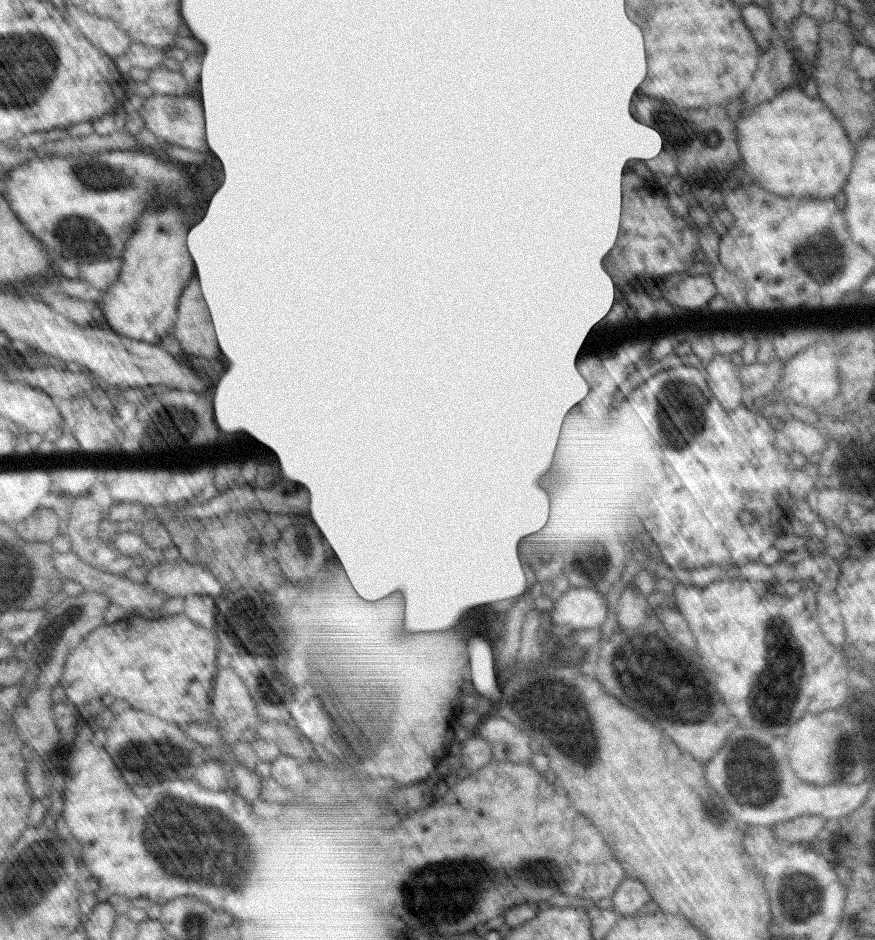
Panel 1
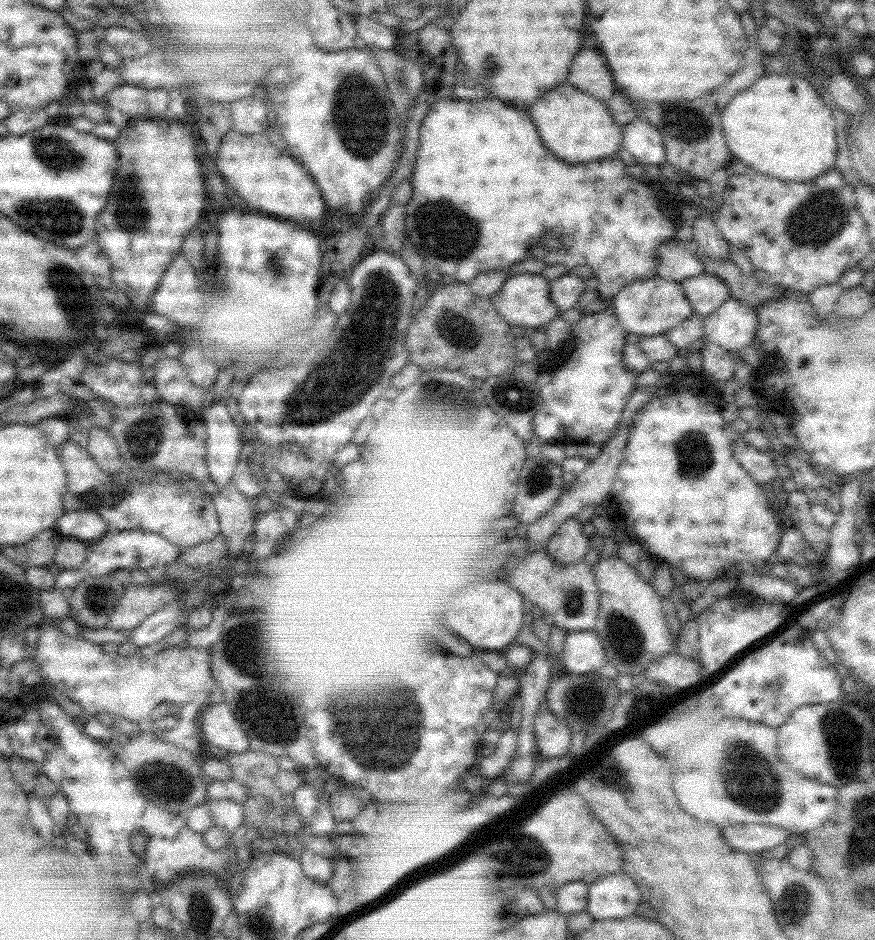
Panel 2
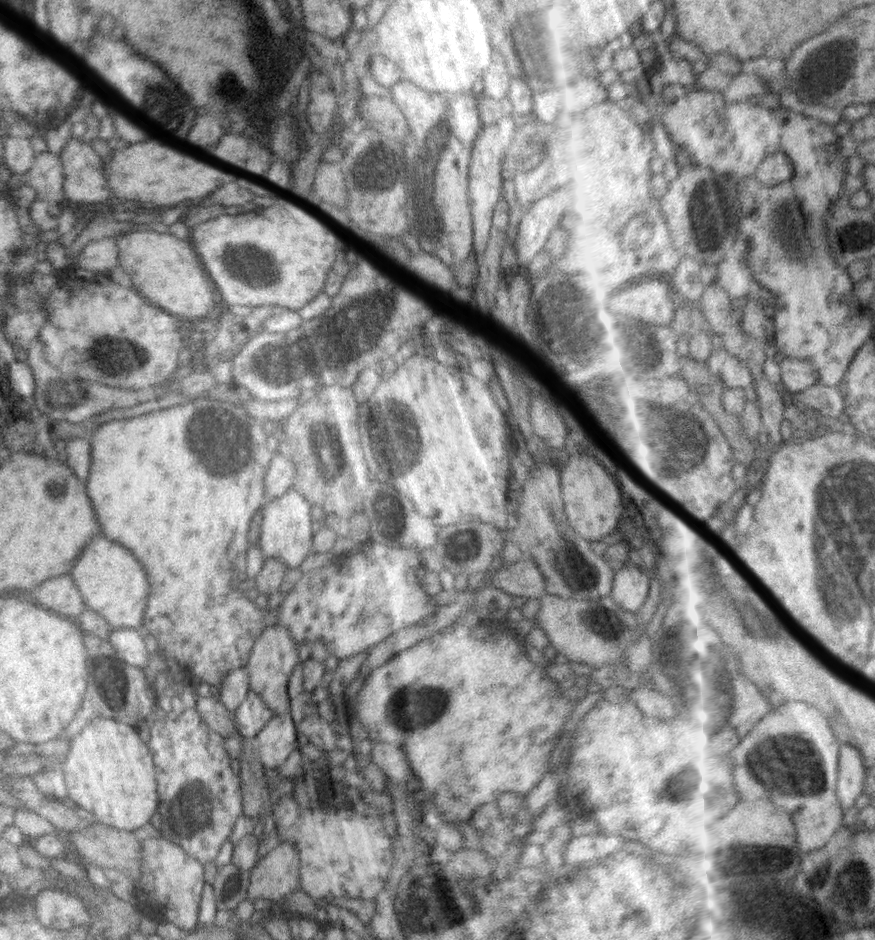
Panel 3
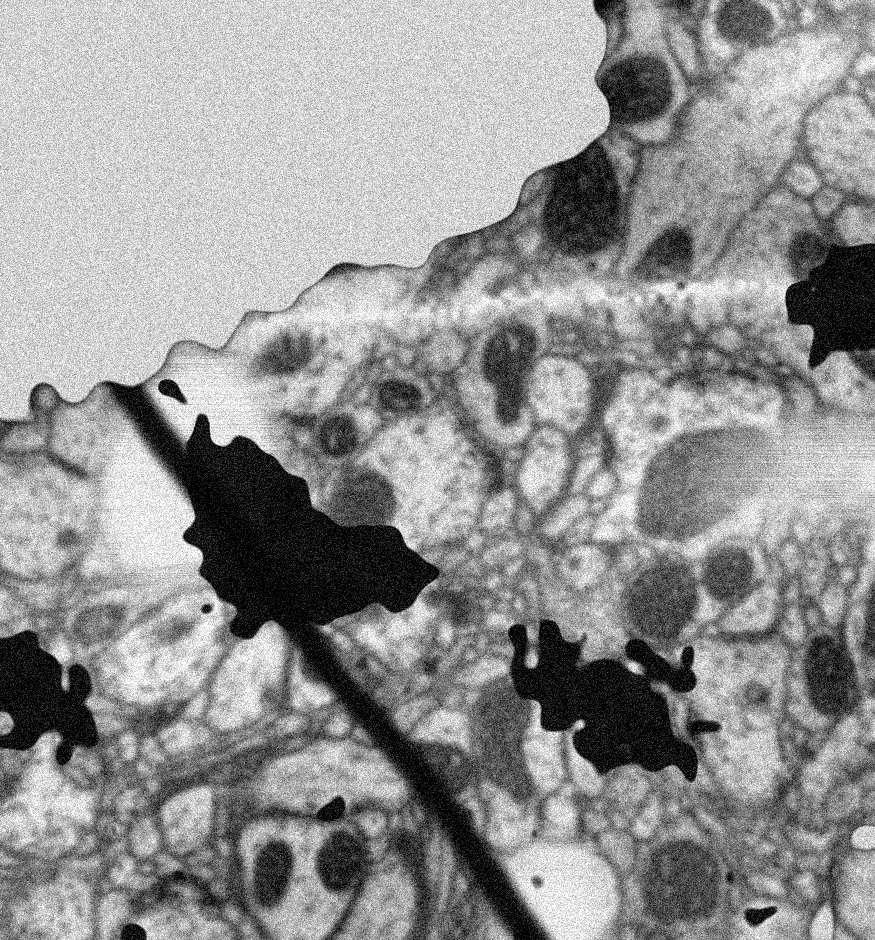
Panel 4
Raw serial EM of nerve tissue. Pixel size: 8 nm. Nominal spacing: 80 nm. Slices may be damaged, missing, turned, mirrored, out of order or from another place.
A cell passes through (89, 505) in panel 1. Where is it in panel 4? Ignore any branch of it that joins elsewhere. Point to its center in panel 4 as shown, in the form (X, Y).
(624, 790)

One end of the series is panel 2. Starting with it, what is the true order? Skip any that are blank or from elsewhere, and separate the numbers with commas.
2, 3, 4, 1

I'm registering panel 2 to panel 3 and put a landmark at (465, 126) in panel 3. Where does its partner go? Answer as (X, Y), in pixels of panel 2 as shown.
(90, 522)

